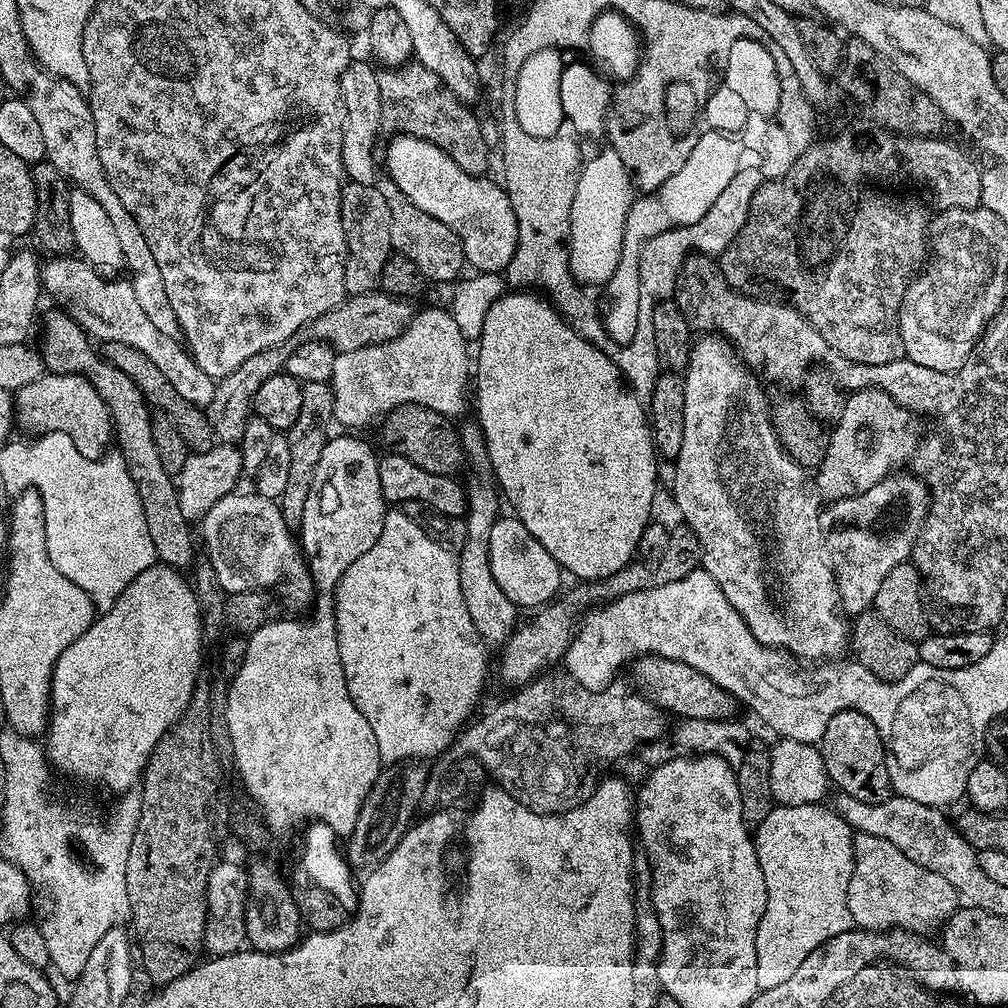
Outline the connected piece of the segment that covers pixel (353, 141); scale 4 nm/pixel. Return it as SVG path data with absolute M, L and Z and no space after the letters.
M360 58L353 59L340 79L344 95L342 162L344 175L354 183L376 184L376 139L382 129L382 94L378 94L377 69Z

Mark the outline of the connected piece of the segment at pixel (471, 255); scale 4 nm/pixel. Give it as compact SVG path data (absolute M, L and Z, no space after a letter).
M395 135L386 150L386 168L395 186L408 198L421 215L437 218L448 229L454 230L462 242L465 263L474 267L477 273L501 273L508 267L517 250L518 224L517 214L513 210L512 200L507 189L490 180L488 176L474 176L462 170L460 166L438 145L417 136Z

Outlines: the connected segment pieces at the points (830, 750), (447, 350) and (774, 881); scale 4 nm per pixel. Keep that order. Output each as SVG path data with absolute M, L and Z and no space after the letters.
M852 708L834 714L834 718L830 718L830 726L826 726L826 734L822 734L818 747L828 771L829 781L835 787L837 784L843 795L858 798L858 802L870 802L871 804L886 802L893 796L888 753L884 751L884 743L878 734L878 726L874 726L874 722L870 722L870 718L866 718L866 714L856 712Z
M417 311L404 331L392 340L339 353L330 385L334 394L333 417L344 430L368 428L406 403L417 403L456 418L464 408L464 391L470 388L470 344L451 311Z
M823 803L794 806L793 808L776 806L773 807L770 814L766 814L766 818L762 823L755 825L754 839L756 841L756 853L758 854L758 866L762 866L762 874L766 878L766 910L762 914L762 920L758 922L758 934L756 935L758 986L761 990L770 986L779 986L781 982L786 982L786 978L790 978L790 974L794 974L794 970L798 970L798 966L802 966L802 962L806 962L806 954L818 950L818 946L822 946L830 938L849 931L853 927L852 915L848 909L848 887L850 886L850 878L856 861L854 846L852 845L854 830L841 818L839 812L831 807L828 807L829 809L824 807Z

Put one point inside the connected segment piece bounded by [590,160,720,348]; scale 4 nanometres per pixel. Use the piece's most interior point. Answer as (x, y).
(676, 209)

